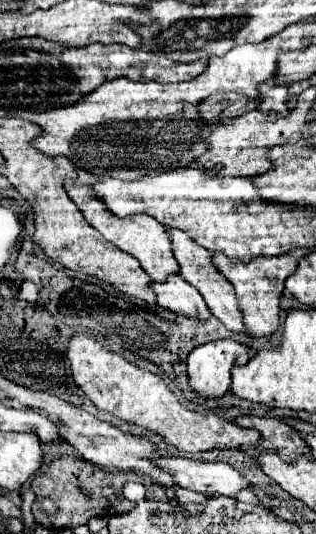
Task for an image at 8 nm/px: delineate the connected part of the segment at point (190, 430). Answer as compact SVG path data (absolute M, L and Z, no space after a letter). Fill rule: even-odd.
M77 333L73 339L69 339L67 359L71 363L75 383L85 391L85 395L99 411L109 411L111 415L131 425L149 429L179 451L199 453L211 449L241 449L261 441L261 433L255 429L239 427L213 413L191 413L185 405L179 403L179 393L171 391L159 375L131 365L123 357L111 353L95 337Z

